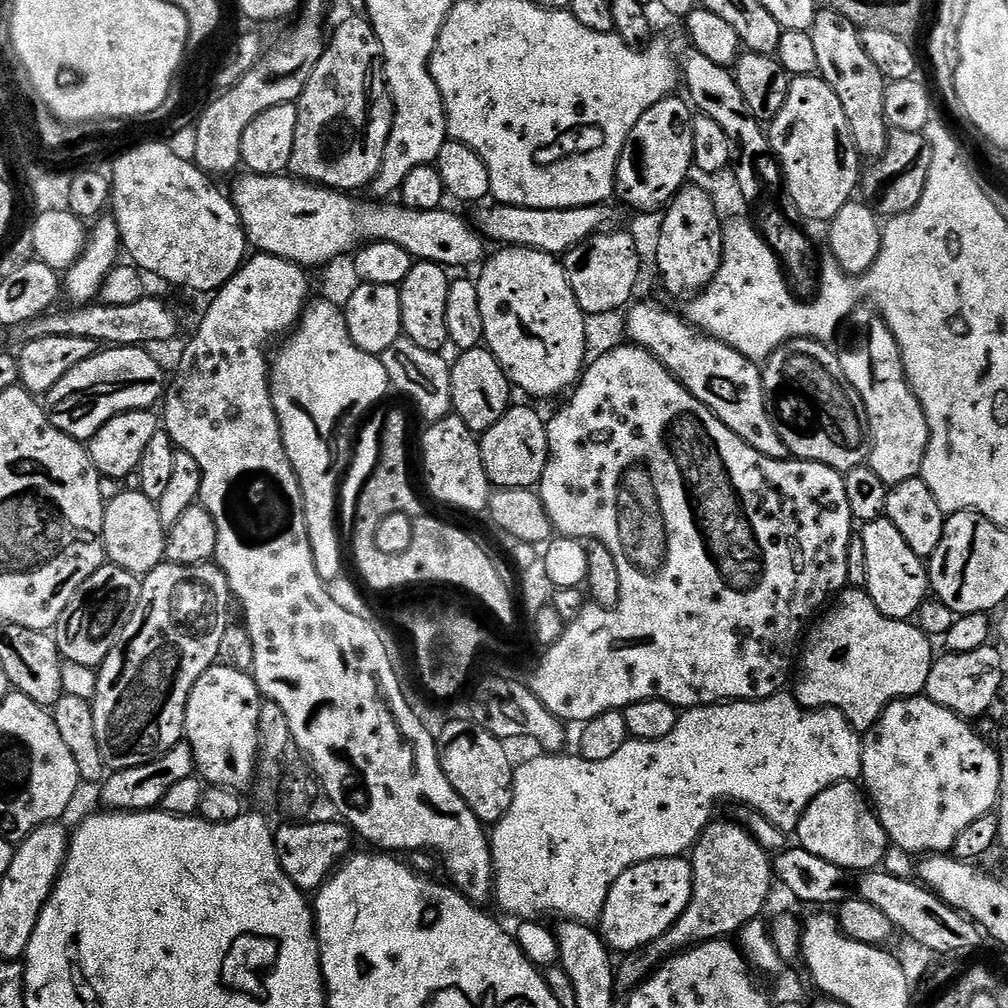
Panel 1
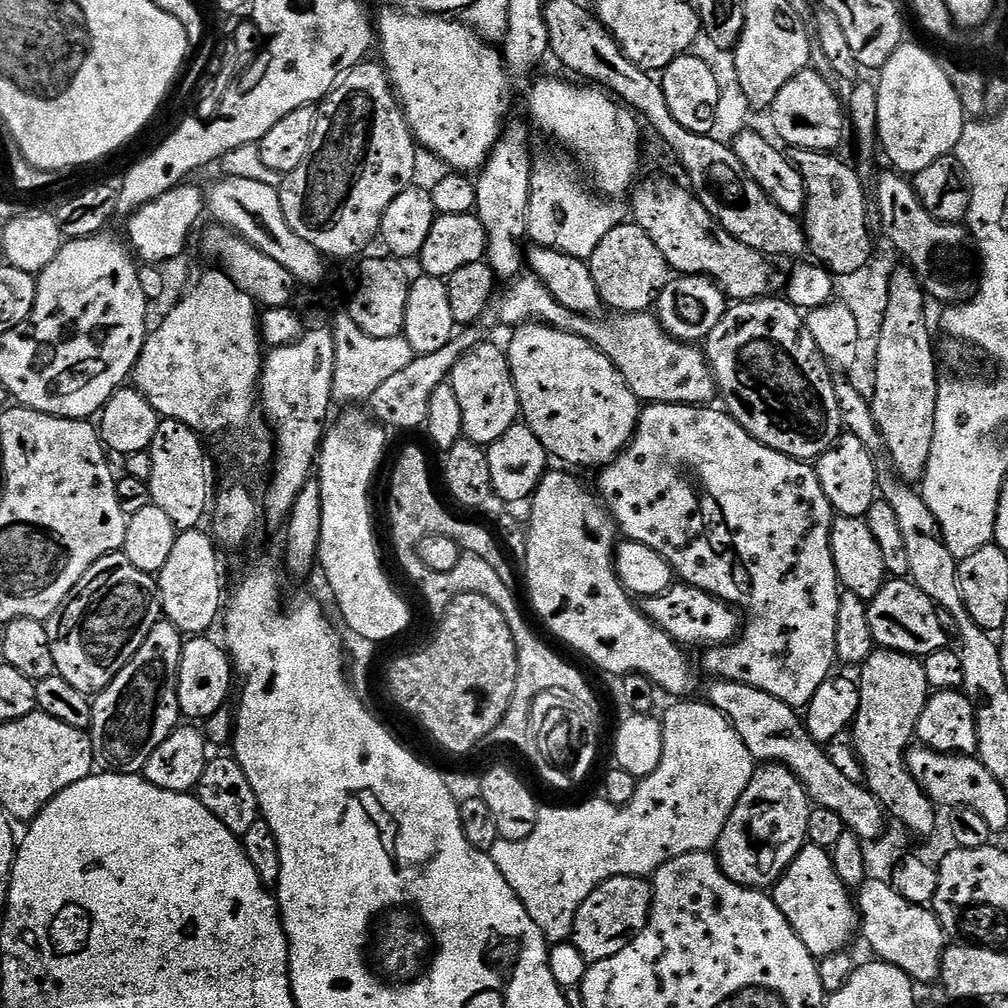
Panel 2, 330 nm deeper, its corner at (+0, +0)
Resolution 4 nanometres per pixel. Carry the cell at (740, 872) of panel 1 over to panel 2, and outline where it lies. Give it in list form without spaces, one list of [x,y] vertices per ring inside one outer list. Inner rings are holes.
[[[775,762],[757,767],[746,790],[738,798],[734,810],[728,815],[726,826],[714,849],[714,855],[720,861],[720,868],[726,874],[726,878],[738,882],[743,888],[768,890],[775,886],[792,865],[796,855],[809,843],[808,819],[811,813],[812,808],[804,784],[789,768]]]

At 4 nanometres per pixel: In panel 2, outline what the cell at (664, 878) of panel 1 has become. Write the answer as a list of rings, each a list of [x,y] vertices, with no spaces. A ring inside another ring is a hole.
[[[619,876],[599,884],[582,902],[572,923],[570,943],[588,962],[605,960],[622,950],[646,926],[652,909],[652,886],[647,879],[638,876]]]

